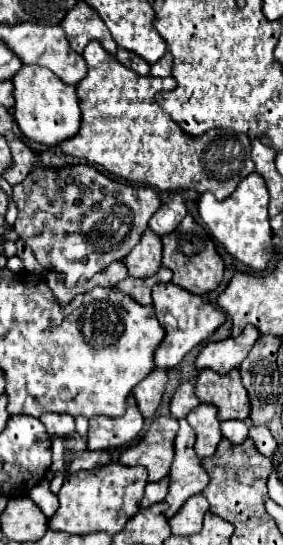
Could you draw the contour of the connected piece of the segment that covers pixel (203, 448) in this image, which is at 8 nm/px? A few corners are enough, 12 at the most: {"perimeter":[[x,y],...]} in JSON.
{"perimeter":[[199,404],[187,422],[197,456],[215,454],[223,438],[215,406]]}

